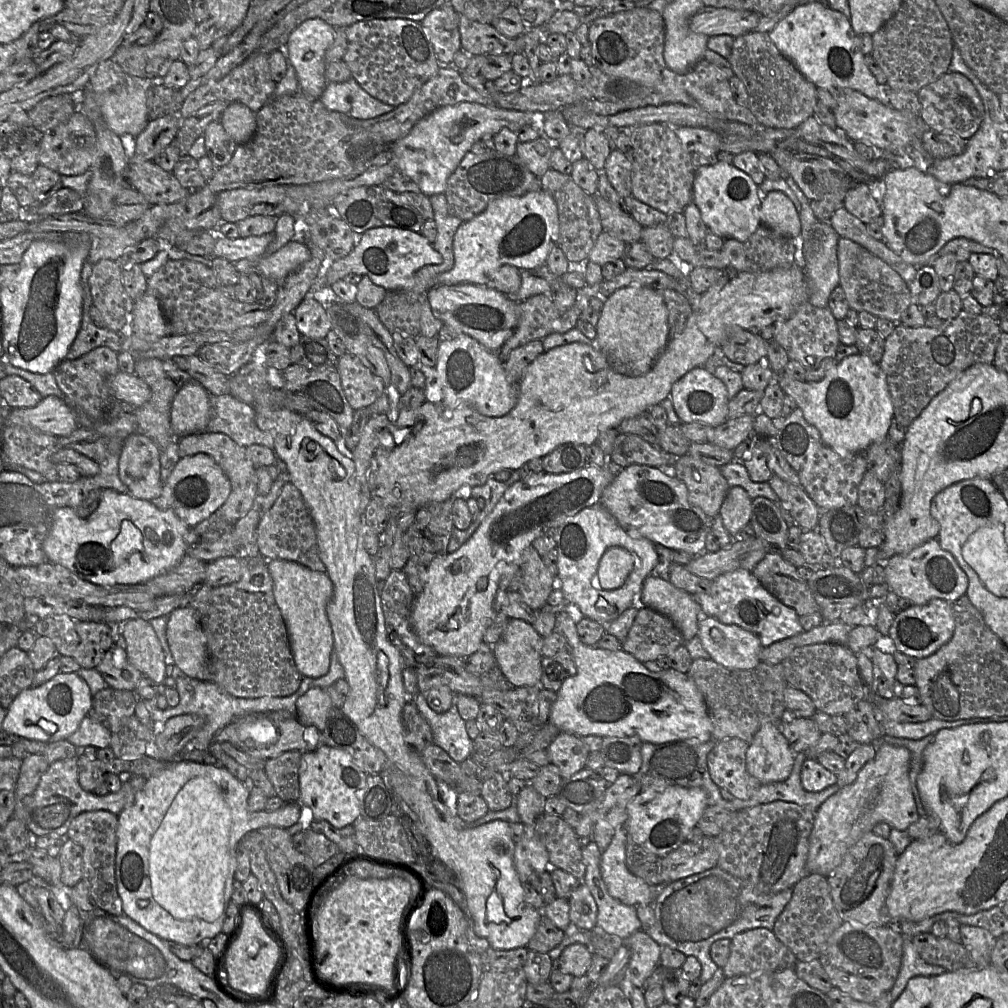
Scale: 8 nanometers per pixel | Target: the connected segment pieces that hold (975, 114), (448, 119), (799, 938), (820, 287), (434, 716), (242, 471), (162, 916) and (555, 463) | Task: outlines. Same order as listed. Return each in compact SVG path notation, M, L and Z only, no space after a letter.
M948 71L917 94L921 104L920 119L936 132L955 134L968 140L982 125L984 120L982 99L972 82L963 74Z
M459 103L433 110L389 149L397 172L415 182L422 192L431 197L445 192L448 178L477 140L485 135L495 135L502 128L518 131L534 121L538 123L537 116L530 112L503 109L497 105Z
M811 873L792 888L791 899L775 921L772 932L792 951L798 961L807 962L819 959L828 939L842 923L835 909L827 878Z
M785 176L785 180L801 205L799 218L802 235L795 238L797 240L796 265L804 269L808 301L815 307L827 307L830 294L839 285L838 242L840 236L828 222L821 222L815 218L810 207L810 200L795 181L789 176Z
M417 693L413 701L431 727L434 744L458 763L472 756L475 750L474 742L467 733L466 721L459 714L455 701L444 713L432 710L421 693Z
M199 432L178 440L178 454L181 459L199 453L207 454L215 460L228 477L231 483L230 495L224 505L216 512L220 512L220 515L232 524L235 524L249 512L258 495L255 473L257 468L248 457L246 448L237 444L226 434L217 432Z
M179 761L161 773L147 778L143 788L135 795L132 805L124 809L118 815L117 827L117 852L115 861L115 877L119 896L122 900L123 915L126 915L148 932L167 942L175 942L182 945L201 945L221 933L223 921L226 916L224 890L225 880L229 869L229 847L236 855L236 847L249 833L265 827L277 827L288 829L296 824L300 818L301 808L299 803L286 803L276 811L250 812L248 798L250 786L238 780L226 768L217 765L207 765L192 761Z
M577 443L559 445L542 457L543 472L549 474L569 473L586 465L586 446Z

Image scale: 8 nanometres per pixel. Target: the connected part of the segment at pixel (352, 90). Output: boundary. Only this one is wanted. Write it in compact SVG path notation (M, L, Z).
M354 78L342 83L328 82L320 100L331 111L360 120L382 116L395 108L371 96Z

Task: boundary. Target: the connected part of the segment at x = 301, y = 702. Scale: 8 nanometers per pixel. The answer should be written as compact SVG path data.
M313 687L296 701L295 717L304 726L313 726L324 731L333 703L326 689Z

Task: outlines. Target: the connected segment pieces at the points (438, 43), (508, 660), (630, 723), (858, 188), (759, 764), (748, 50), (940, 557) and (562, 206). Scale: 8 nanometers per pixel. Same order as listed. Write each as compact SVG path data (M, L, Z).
M448 2L430 11L420 22L433 46L439 64L449 64L462 50L459 13Z
M510 619L493 653L503 675L516 687L540 687L543 637L532 624Z
M581 642L570 651L576 672L557 692L548 721L561 732L579 737L636 736L653 744L690 739L706 742L713 738L703 694L687 673L672 668L652 672L622 648L608 651Z
M866 182L859 183L847 191L844 207L865 224L883 214L881 203L874 198Z
M766 723L753 737L746 752L747 771L761 784L785 781L793 768L795 753L779 730L779 723Z
M752 31L736 37L727 60L746 88L749 109L760 128L795 129L814 115L817 87L779 52L768 33Z
M930 539L912 550L890 557L885 562L885 580L890 591L909 601L924 605L939 598L953 602L966 595L968 578L953 555L942 549L937 539Z
M552 168L541 176L540 182L542 190L550 194L557 204L559 237L556 245L570 262L588 260L591 249L603 231L594 196L579 187L570 175L563 174Z

